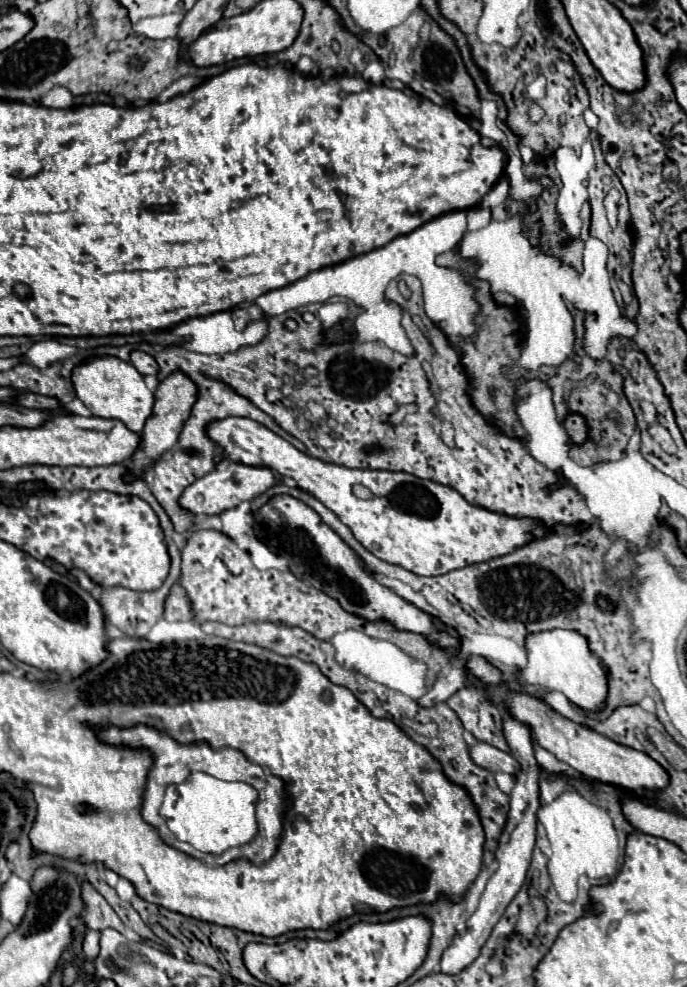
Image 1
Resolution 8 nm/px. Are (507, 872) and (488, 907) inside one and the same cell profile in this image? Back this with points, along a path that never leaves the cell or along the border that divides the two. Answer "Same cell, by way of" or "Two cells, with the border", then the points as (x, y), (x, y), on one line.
Same cell, by way of (492, 889)

